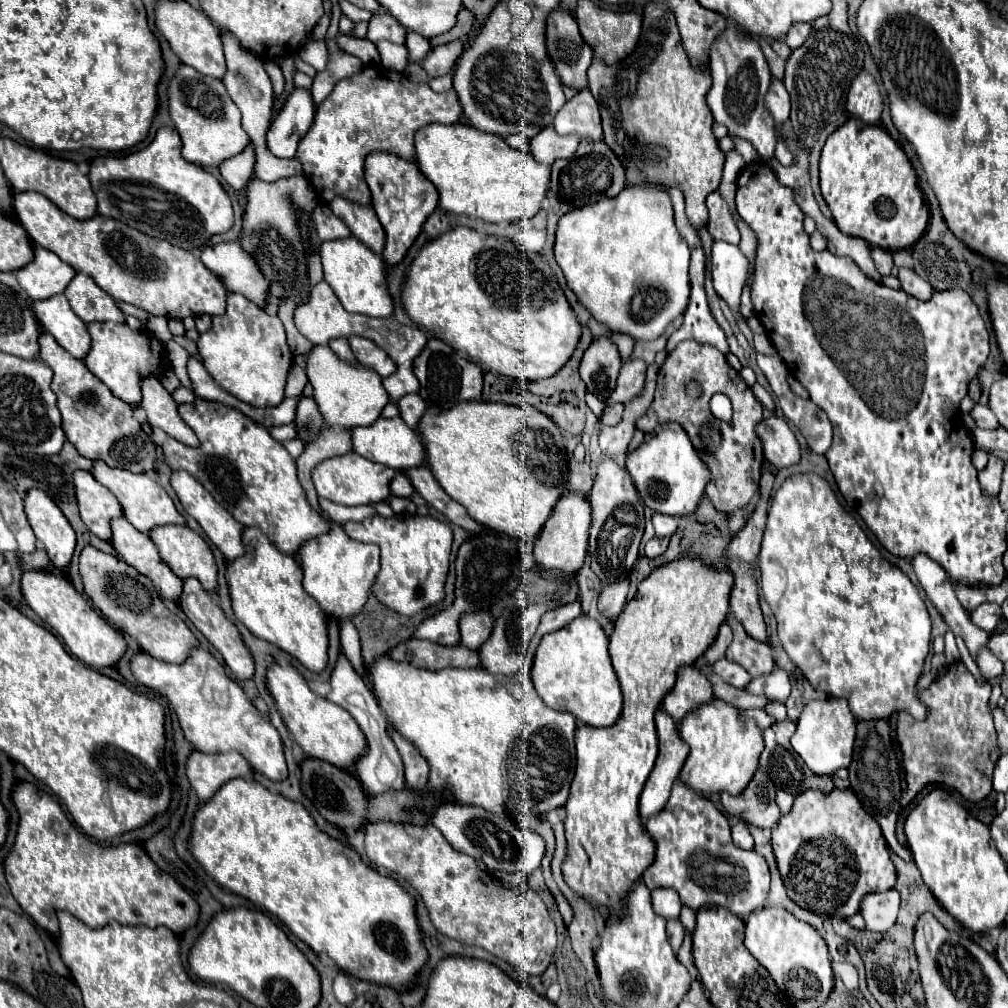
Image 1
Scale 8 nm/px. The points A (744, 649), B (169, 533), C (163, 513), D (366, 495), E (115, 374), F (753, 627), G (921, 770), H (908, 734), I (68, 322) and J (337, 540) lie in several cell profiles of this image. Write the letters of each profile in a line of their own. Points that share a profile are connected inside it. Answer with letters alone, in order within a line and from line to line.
A
B
C
D
E
F
G H
I
J

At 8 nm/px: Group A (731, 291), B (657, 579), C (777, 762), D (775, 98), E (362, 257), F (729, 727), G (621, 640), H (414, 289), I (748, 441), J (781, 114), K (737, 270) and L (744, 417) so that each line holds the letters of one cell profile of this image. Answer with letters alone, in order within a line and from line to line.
A K
B G
C
D J
E
F
H
I L

